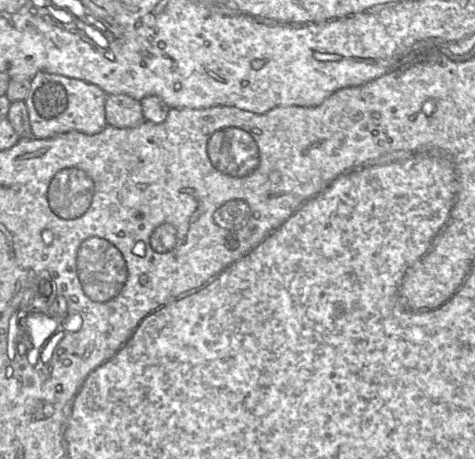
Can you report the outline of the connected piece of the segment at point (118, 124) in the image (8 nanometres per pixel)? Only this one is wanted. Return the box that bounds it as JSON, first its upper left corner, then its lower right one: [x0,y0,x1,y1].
[105,94,145,128]

